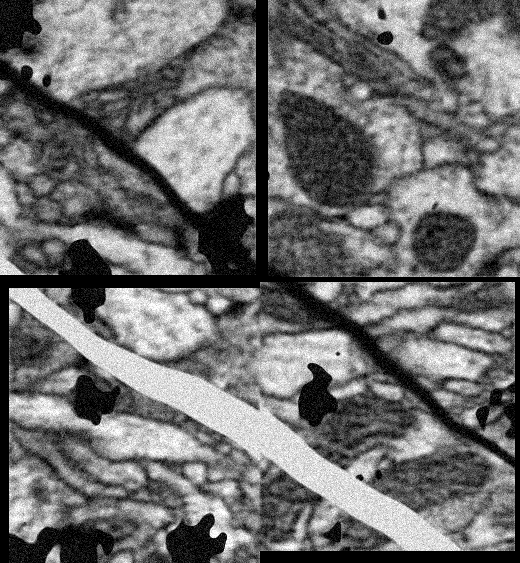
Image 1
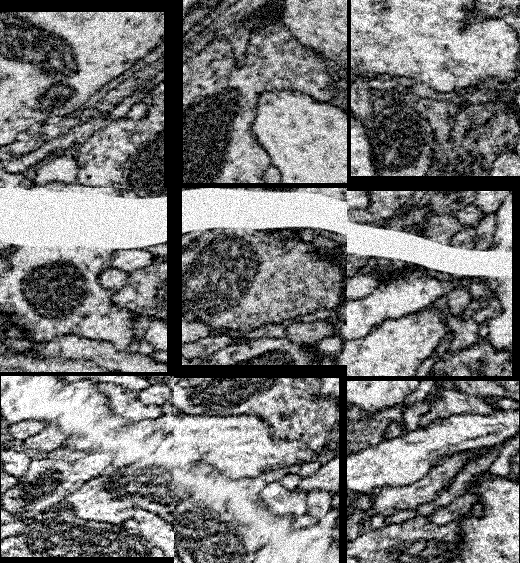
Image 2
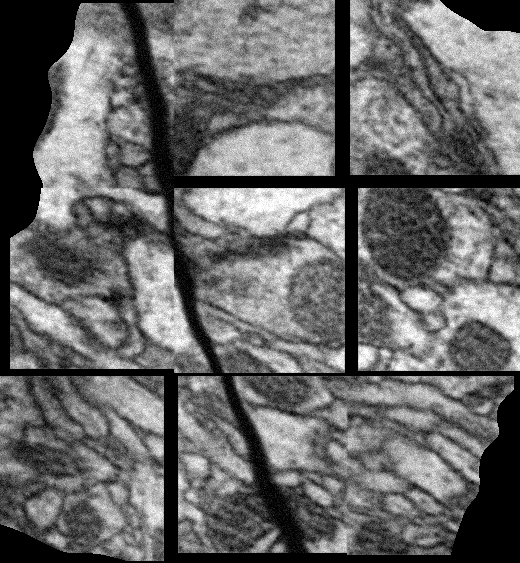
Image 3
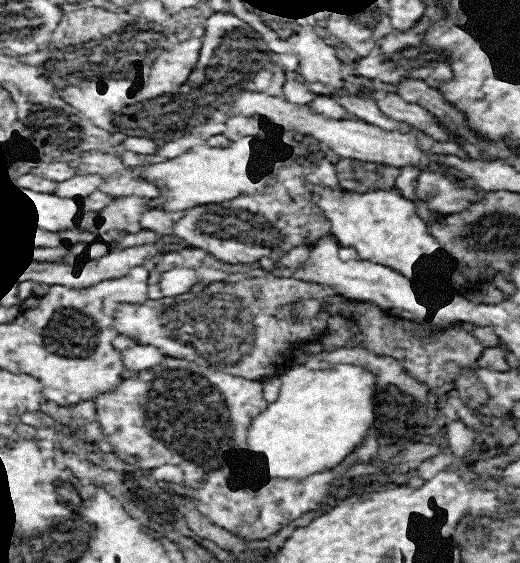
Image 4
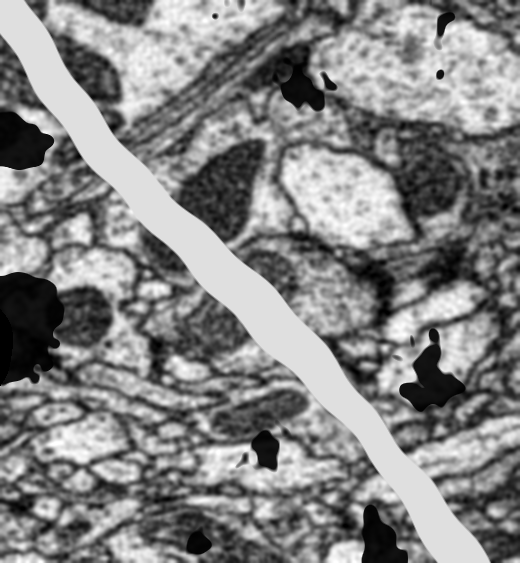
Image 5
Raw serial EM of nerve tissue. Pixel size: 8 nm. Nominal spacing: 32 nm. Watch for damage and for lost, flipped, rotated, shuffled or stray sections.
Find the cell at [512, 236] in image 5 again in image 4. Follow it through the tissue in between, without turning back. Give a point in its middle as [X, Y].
[496, 359]

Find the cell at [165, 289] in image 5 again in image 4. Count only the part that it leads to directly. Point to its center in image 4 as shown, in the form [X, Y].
[134, 357]

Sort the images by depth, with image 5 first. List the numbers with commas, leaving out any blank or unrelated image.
5, 2, 1, 3, 4

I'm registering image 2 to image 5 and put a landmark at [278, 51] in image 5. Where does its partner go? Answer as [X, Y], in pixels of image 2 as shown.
[260, 0]

